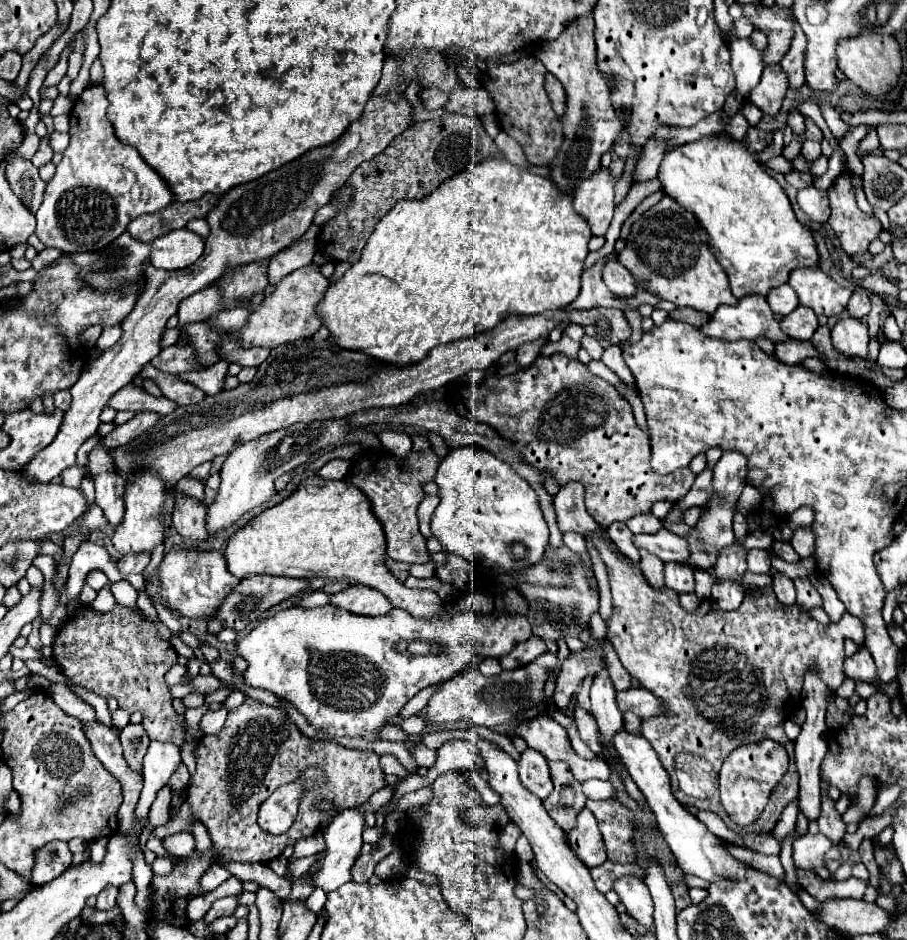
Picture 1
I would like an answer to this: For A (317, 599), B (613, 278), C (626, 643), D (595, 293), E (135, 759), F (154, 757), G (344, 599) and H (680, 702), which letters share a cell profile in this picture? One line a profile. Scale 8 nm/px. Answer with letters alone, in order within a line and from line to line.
A
B
C H
D
E
F
G

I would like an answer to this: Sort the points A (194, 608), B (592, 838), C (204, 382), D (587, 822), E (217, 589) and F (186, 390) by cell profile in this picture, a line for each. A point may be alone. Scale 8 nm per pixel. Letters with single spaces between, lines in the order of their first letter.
A E
B D
C
F

